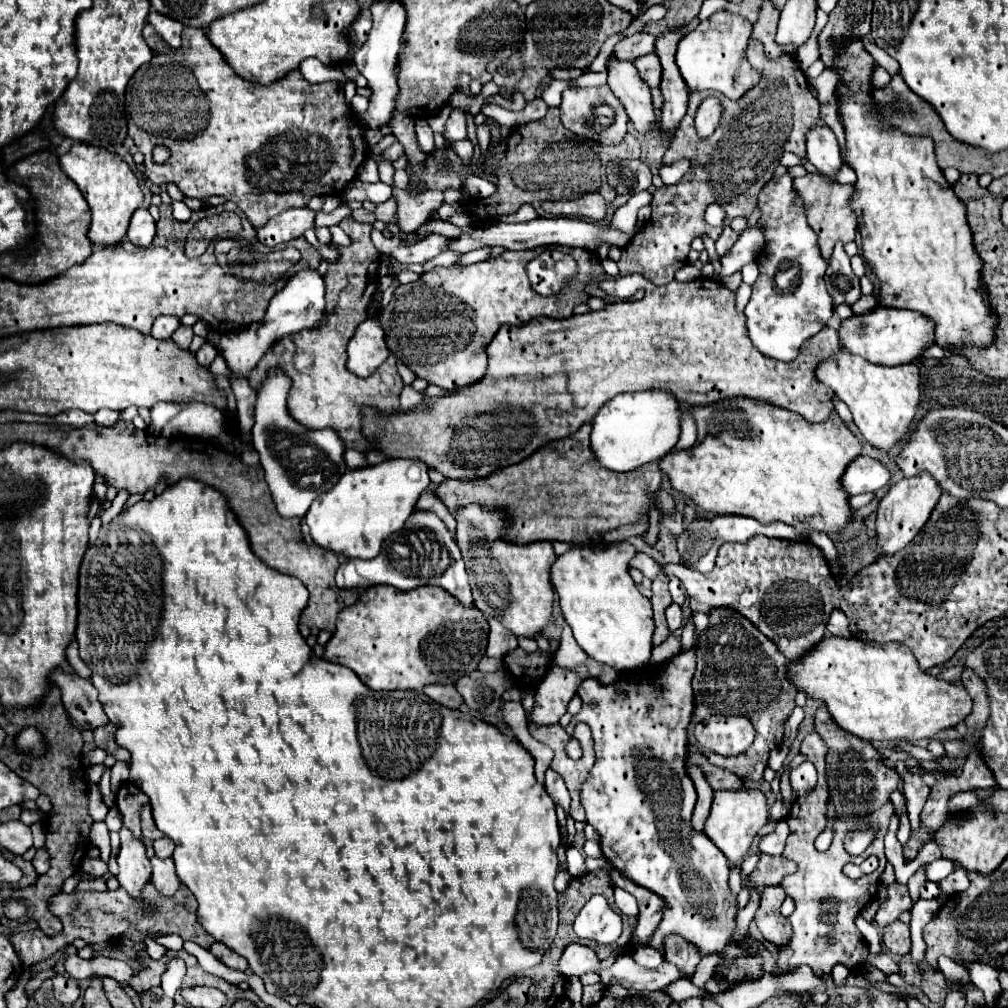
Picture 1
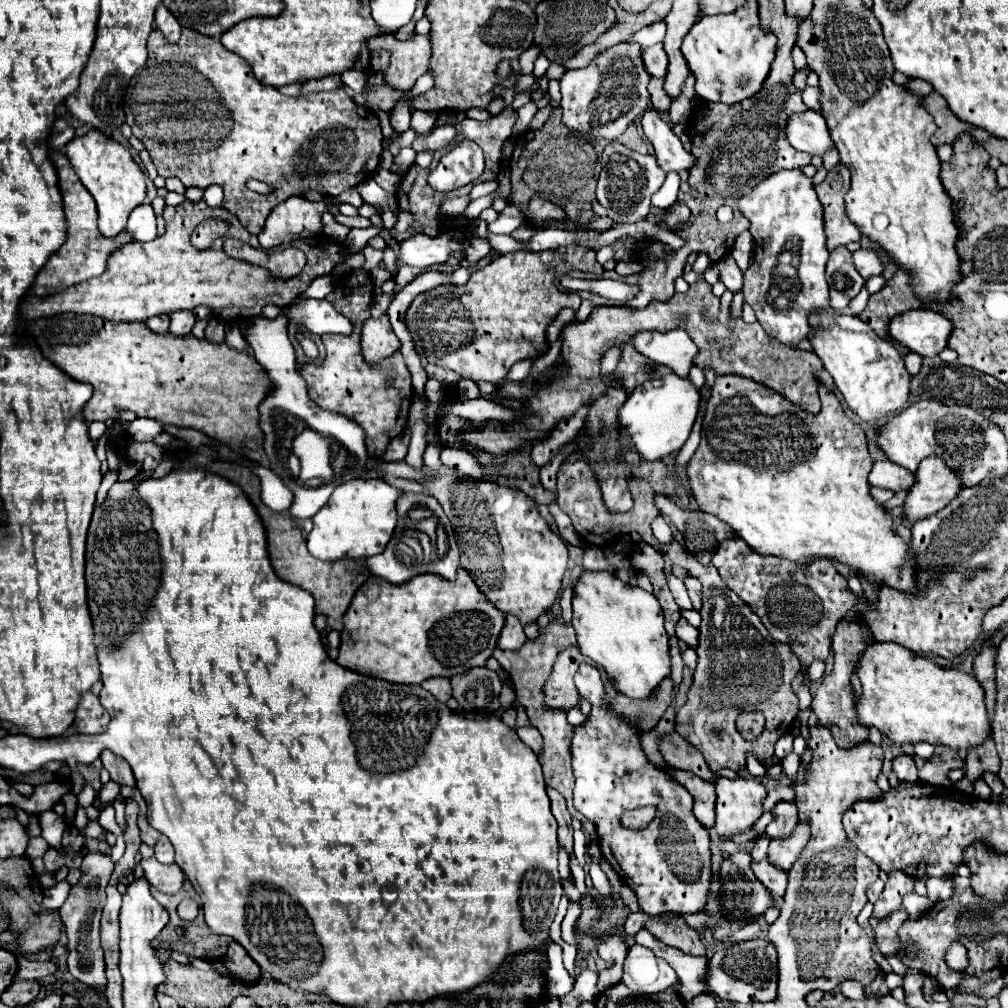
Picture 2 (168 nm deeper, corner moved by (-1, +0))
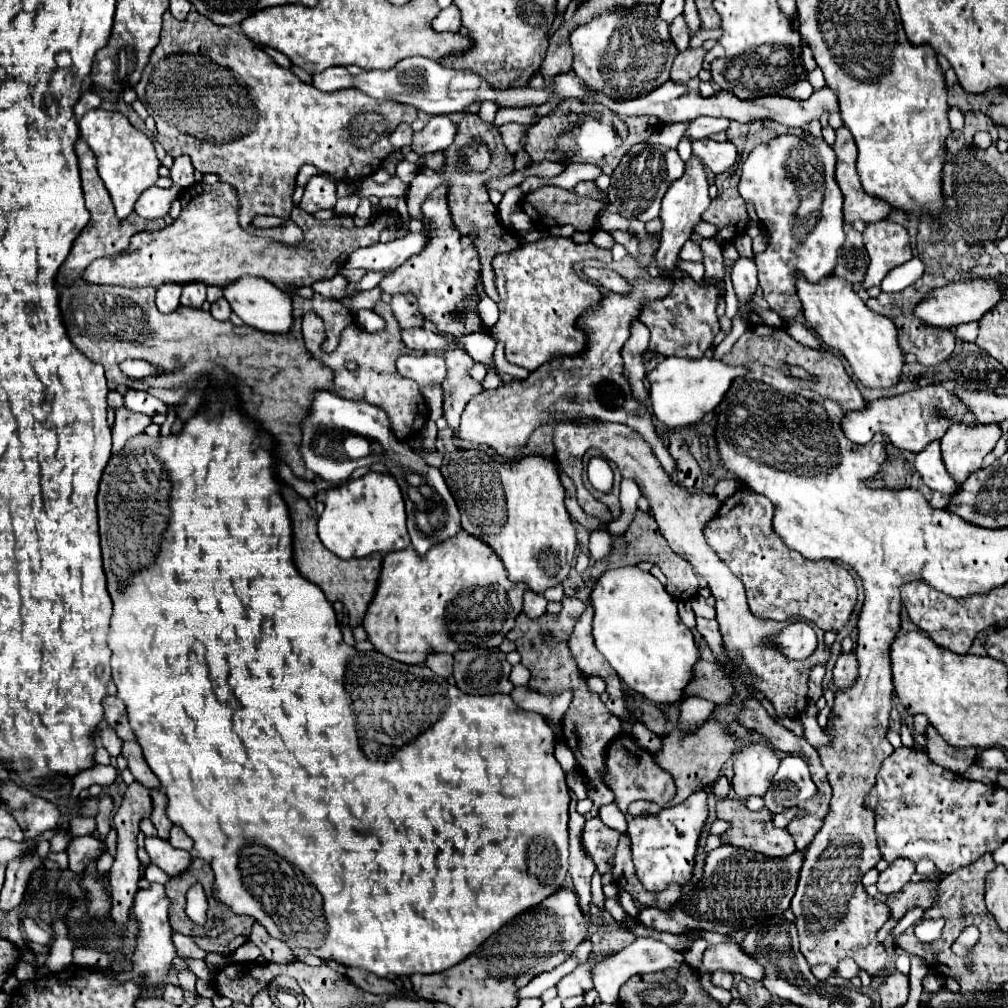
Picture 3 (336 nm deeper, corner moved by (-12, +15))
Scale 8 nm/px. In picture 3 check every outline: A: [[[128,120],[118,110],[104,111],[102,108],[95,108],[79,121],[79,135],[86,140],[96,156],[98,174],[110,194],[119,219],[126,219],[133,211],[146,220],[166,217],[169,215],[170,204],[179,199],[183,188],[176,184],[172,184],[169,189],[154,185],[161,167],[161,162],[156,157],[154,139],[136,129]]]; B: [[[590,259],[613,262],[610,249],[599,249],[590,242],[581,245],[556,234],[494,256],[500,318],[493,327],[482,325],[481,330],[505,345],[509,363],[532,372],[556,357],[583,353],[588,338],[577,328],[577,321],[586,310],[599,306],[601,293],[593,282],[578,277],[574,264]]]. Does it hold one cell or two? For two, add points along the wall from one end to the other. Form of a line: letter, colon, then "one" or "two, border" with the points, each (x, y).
A: two, border (154, 185), (148, 186), (139, 195), (133, 205), (134, 210)
B: one

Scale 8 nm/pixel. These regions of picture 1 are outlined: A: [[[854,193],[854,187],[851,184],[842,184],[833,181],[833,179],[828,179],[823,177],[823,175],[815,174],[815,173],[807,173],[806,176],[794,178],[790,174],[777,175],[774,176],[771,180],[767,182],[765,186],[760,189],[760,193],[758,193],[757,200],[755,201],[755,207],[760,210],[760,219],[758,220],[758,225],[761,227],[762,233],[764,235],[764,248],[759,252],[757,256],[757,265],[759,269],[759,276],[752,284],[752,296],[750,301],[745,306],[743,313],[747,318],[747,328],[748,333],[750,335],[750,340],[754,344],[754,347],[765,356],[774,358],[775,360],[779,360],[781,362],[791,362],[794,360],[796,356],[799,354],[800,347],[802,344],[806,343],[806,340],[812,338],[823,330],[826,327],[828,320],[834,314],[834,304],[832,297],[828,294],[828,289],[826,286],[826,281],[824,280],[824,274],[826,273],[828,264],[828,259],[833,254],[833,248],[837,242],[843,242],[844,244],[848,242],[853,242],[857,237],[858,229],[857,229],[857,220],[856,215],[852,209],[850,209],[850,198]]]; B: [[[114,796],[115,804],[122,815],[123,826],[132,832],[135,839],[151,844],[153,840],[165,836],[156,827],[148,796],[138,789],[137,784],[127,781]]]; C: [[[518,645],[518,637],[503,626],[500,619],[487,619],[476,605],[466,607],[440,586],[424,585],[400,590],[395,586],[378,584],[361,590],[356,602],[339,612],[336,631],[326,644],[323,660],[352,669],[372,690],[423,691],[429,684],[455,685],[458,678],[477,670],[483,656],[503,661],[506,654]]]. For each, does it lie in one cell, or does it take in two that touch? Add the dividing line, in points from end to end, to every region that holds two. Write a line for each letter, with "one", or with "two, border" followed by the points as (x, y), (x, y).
A: two, border (795, 178), (792, 185), (802, 198), (807, 223), (817, 236), (821, 255), (827, 260)
B: two, border (148, 804), (146, 803), (139, 810), (140, 831), (143, 839)
C: two, border (489, 619), (487, 637), (485, 654)

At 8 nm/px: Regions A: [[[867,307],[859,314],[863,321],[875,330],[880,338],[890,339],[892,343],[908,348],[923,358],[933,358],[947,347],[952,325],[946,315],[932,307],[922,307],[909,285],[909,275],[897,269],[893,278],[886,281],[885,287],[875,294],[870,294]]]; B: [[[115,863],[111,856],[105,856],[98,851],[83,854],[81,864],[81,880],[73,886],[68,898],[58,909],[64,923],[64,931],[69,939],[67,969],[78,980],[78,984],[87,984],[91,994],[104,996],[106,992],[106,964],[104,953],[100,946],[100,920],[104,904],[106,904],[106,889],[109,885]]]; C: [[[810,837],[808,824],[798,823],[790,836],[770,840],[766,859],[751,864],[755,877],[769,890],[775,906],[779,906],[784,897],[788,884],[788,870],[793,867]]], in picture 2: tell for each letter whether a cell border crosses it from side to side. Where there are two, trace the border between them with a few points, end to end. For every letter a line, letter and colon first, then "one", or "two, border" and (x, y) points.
A: two, border (921, 307), (907, 309), (896, 314), (888, 322), (888, 338)
B: one
C: two, border (766, 860), (777, 867), (787, 873)

